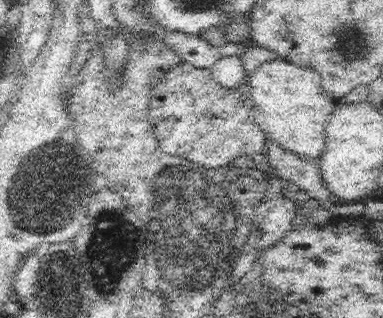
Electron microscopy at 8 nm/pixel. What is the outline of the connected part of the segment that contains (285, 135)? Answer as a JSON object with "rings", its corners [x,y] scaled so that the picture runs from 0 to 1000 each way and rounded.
{"rings":[[[726,182],[648,236],[640,267],[661,296],[666,384],[681,409],[702,415],[708,440],[718,440],[728,465],[817,503],[836,497],[854,447],[854,381],[875,324],[841,280],[833,233]]]}

